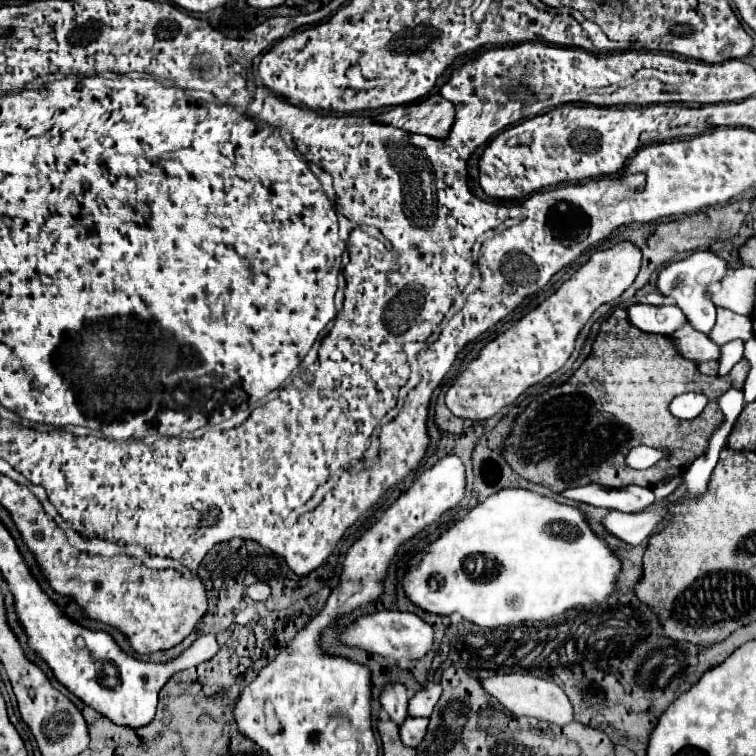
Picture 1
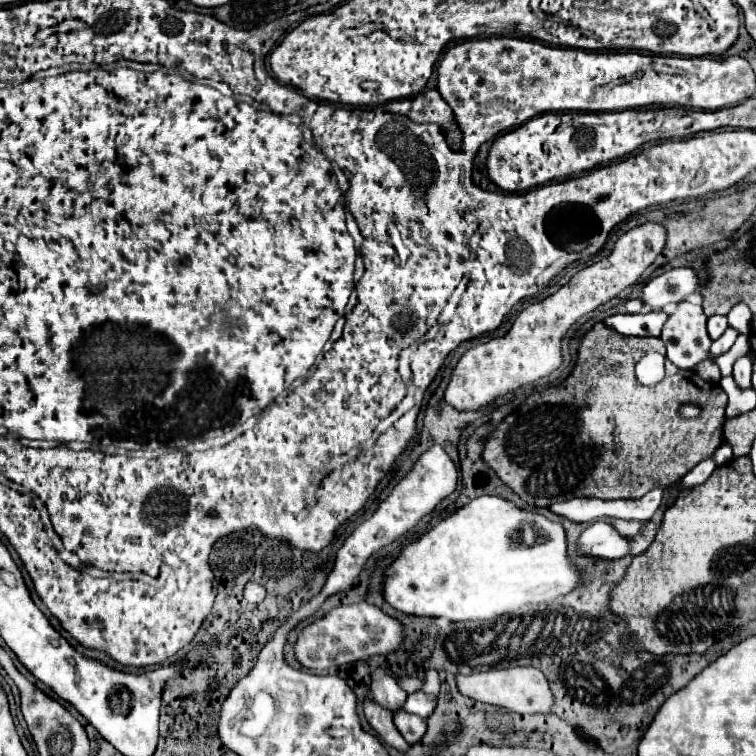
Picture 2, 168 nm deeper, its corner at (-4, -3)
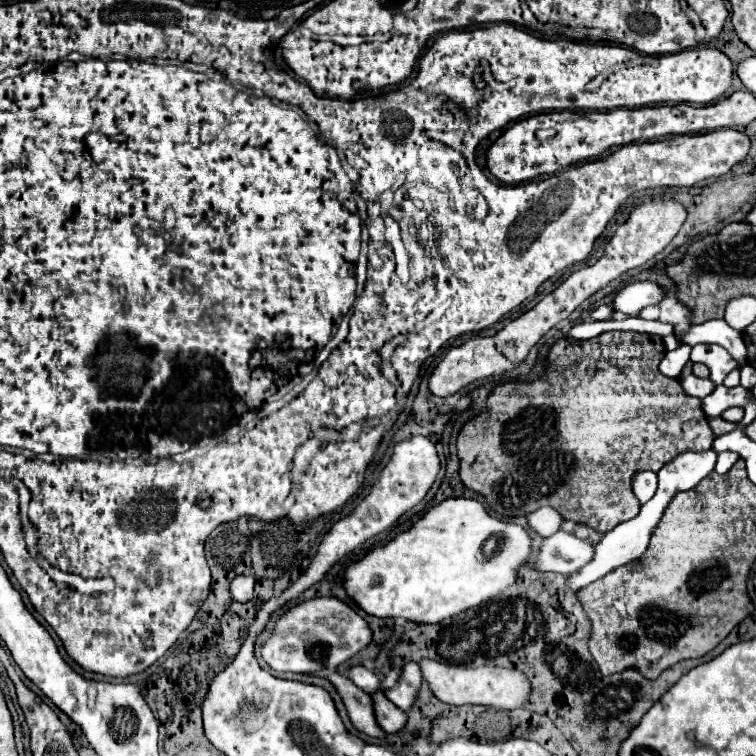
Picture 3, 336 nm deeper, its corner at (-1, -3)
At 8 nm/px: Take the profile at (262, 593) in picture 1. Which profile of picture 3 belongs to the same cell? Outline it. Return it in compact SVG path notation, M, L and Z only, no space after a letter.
M238 575L230 583L232 601L246 603L252 597L252 591L254 591L254 577L250 577L250 575Z

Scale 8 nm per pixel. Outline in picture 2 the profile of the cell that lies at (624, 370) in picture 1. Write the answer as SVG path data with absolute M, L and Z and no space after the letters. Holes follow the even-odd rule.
M597 323L581 341L579 345L579 357L577 357L577 365L573 369L573 373L557 387L545 389L545 391L537 391L533 393L515 413L507 415L501 425L495 427L495 431L489 435L485 451L483 451L483 459L487 461L489 467L495 469L495 473L499 475L499 479L509 485L523 501L527 501L531 507L547 507L555 501L567 501L573 497L599 497L599 499L629 499L629 497L643 497L647 491L651 491L651 487L667 487L667 483L673 483L675 479L683 477L685 473L689 473L697 463L705 461L711 457L711 453L715 451L715 447L721 443L723 439L723 423L725 423L725 407L727 407L727 393L717 385L711 383L703 383L693 371L683 371L679 367L675 367L669 359L665 359L665 377L663 381L659 381L657 385L641 385L635 377L635 365L641 361L641 357L647 351L657 351L661 355L665 355L665 343L659 337L623 337L619 335L615 329L609 329L605 323ZM681 403L697 403L703 407L703 413L699 419L689 421L689 419L681 419L677 413L677 407Z

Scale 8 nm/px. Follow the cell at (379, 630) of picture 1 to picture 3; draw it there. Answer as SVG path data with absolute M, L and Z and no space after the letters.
M316 597L294 605L276 619L272 635L262 645L262 659L274 671L314 673L322 669L334 671L340 663L362 651L372 641L368 623L346 603L336 597Z

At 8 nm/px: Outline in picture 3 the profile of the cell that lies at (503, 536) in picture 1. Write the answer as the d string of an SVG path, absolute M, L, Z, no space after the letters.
M446 499L426 511L408 531L354 561L344 573L344 589L368 615L402 617L420 625L440 623L510 587L530 553L526 527L490 517L476 499Z

